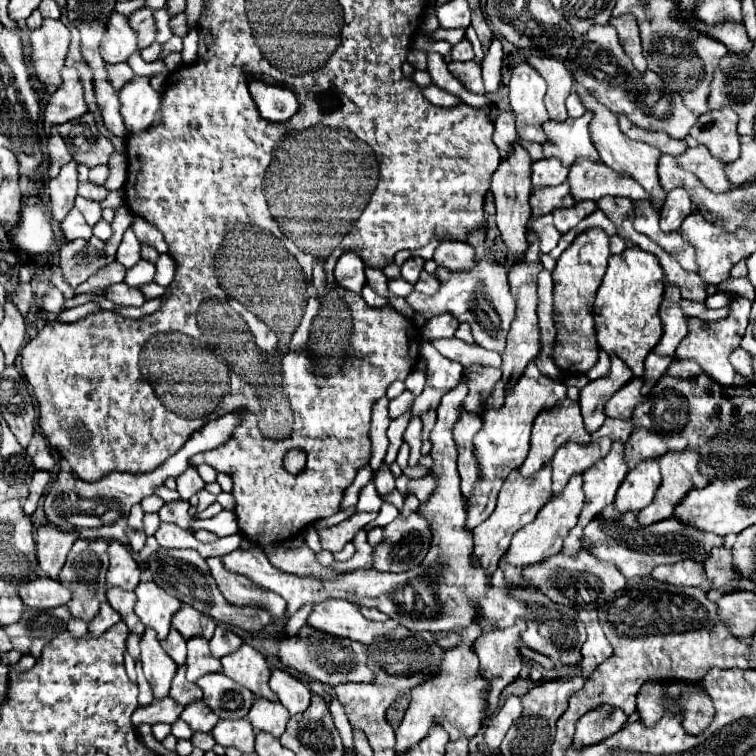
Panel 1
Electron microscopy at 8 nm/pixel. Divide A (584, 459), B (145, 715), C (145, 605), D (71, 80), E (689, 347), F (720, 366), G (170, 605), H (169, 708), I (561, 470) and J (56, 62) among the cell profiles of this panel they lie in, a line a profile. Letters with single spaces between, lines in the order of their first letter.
A I
B H
C G
D
E F
J

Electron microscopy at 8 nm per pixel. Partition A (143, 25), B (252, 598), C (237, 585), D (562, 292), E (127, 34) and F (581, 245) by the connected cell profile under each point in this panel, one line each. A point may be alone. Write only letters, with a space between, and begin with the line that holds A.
A
B C
D F
E

